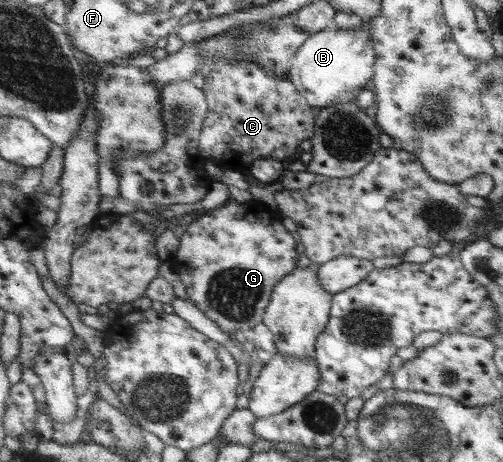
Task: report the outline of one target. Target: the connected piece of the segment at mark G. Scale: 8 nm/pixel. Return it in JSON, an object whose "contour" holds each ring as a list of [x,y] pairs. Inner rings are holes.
{"contour":[[[229,199],[215,209],[204,211],[187,226],[170,262],[179,274],[189,299],[213,319],[223,332],[231,336],[240,330],[249,336],[257,324],[263,323],[273,289],[283,277],[295,270],[300,254],[299,239],[283,226],[276,210],[257,203],[246,204]]]}

